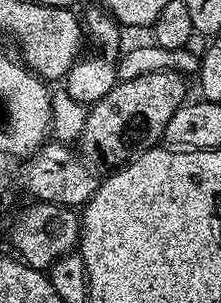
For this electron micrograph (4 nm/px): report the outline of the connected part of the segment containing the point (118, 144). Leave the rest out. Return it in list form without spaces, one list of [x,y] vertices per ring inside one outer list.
[[[176,71],[140,74],[131,80],[119,79],[114,88],[89,109],[81,143],[95,148],[106,160],[115,160],[118,166],[150,148],[159,147],[172,114],[176,114],[181,104],[187,103],[186,82],[187,77]]]

